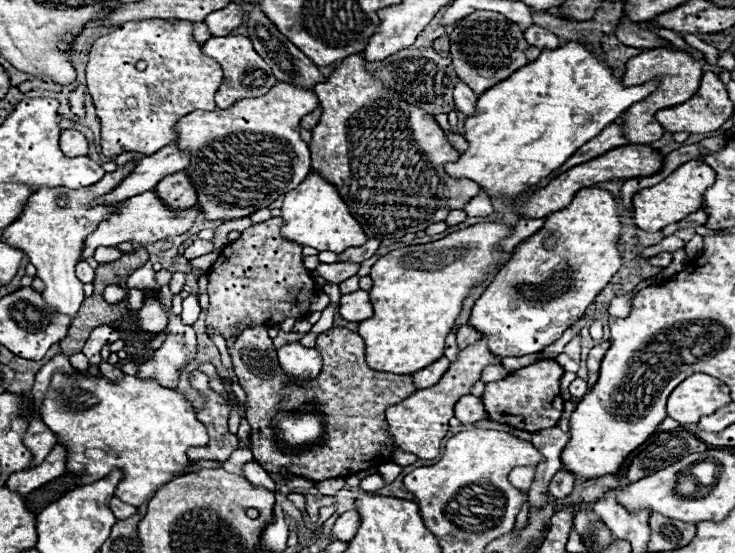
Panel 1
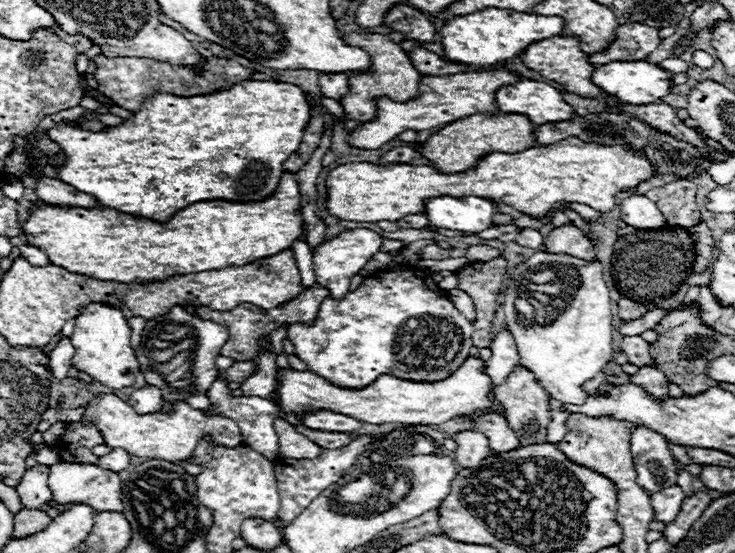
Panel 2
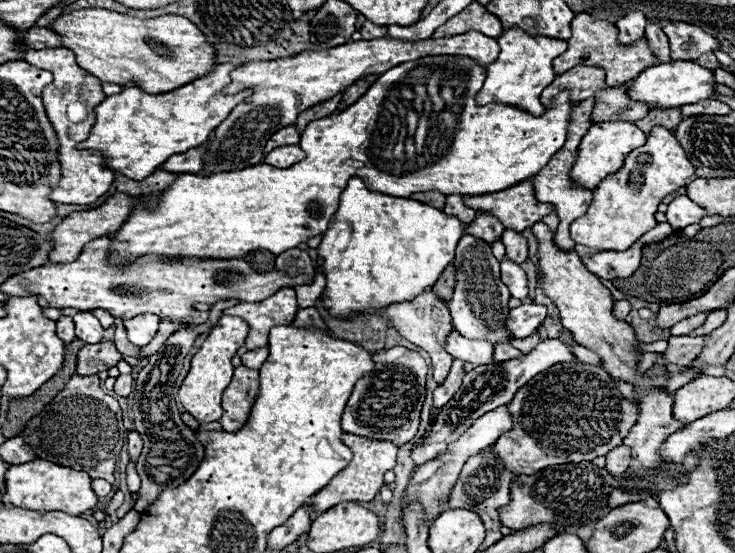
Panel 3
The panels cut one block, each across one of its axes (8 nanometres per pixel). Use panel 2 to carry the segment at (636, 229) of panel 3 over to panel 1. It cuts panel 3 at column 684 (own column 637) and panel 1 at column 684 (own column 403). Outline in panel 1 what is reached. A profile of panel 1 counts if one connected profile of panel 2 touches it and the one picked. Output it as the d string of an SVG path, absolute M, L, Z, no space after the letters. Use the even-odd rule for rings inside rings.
M690 160L690 162L682 164L682 166L678 166L660 184L656 184L652 188L644 188L634 196L632 208L634 208L636 226L646 230L646 232L658 232L668 224L680 222L682 218L686 218L688 214L692 214L692 212L696 212L700 208L704 192L714 182L716 182L716 172L712 168L708 168L708 164L704 164L700 160Z

